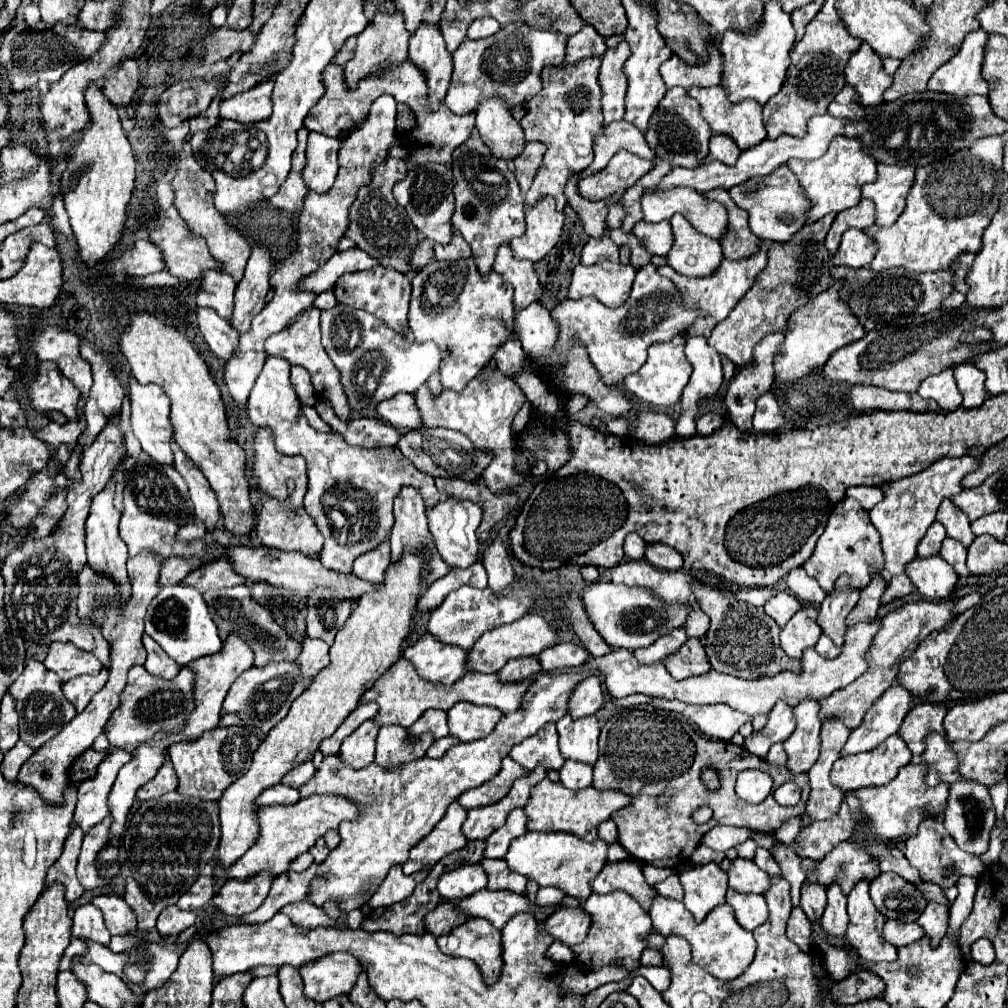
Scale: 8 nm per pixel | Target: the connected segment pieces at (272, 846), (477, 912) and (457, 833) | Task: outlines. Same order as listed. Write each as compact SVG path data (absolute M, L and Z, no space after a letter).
M314 795L308 799L302 799L294 805L272 805L272 807L260 807L258 809L258 825L260 833L256 843L228 869L214 867L212 875L220 881L228 879L250 879L262 871L270 873L272 877L278 877L288 871L290 863L306 853L318 837L322 837L330 829L338 829L340 821L356 817L356 805L352 801L344 801L344 797L336 795Z
M482 889L482 891L474 893L472 897L466 897L464 901L456 901L456 905L458 905L458 909L462 909L474 917L488 919L496 929L502 929L506 925L506 921L520 911L534 913L534 909L526 897L508 893L508 891Z
M454 801L434 831L410 849L410 859L402 867L404 873L412 875L424 869L432 869L442 857L462 849L468 843L468 839L462 835L464 817L466 809L460 809L460 803Z

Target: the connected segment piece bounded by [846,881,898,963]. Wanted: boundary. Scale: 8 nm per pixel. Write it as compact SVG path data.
M860 881L848 895L848 943L866 961L896 961L896 947L882 939L878 927L884 925L886 917L876 913L872 899L868 895L868 883Z

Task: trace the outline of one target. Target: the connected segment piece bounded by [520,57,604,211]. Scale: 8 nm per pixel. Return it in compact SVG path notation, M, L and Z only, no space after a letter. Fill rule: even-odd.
M590 57L588 61L582 61L580 65L572 65L572 69L544 69L542 71L542 91L526 103L526 117L520 121L524 129L526 141L540 141L546 145L546 155L544 155L544 165L542 171L536 175L530 191L526 193L526 207L536 205L542 197L550 195L556 199L558 209L562 211L566 207L566 197L564 197L564 185L570 177L570 173L580 173L588 161L592 161L592 137L600 133L602 125L602 109L600 109L600 85L596 79L600 67L600 59Z

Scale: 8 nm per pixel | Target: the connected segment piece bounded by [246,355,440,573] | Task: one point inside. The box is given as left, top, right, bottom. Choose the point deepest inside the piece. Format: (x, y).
(352, 525)

